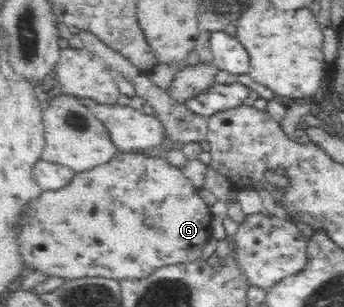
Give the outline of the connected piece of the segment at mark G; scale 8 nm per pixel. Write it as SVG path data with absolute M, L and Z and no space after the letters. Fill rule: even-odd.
M117 150L112 160L106 164L101 164L87 171L77 172L73 176L73 180L67 186L63 186L61 190L43 192L33 202L29 202L28 209L23 213L19 236L17 236L19 254L21 254L21 260L23 260L23 266L29 272L41 272L41 274L45 274L48 278L55 276L55 278L66 278L67 281L99 276L120 281L145 278L153 274L153 272L158 271L159 268L197 260L200 258L205 244L210 240L212 231L210 206L199 197L198 191L199 188L193 186L189 178L185 178L185 174L183 174L181 169L173 166L173 164L169 164L164 159L155 156L149 157L145 152Z

